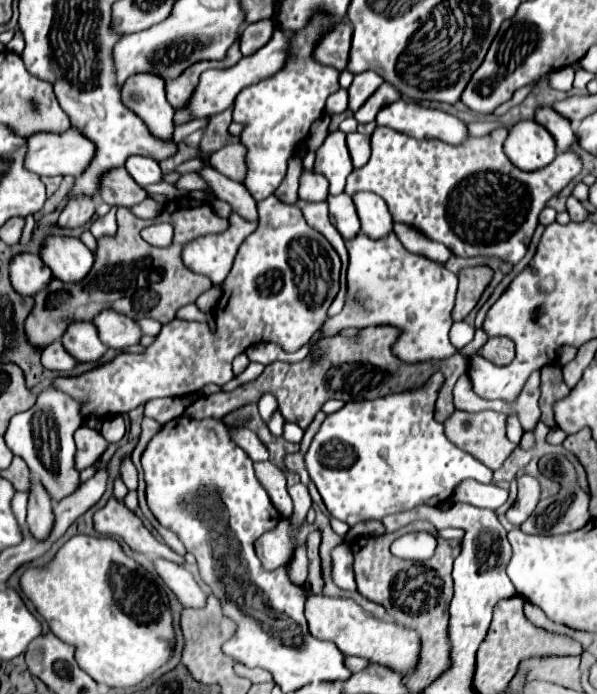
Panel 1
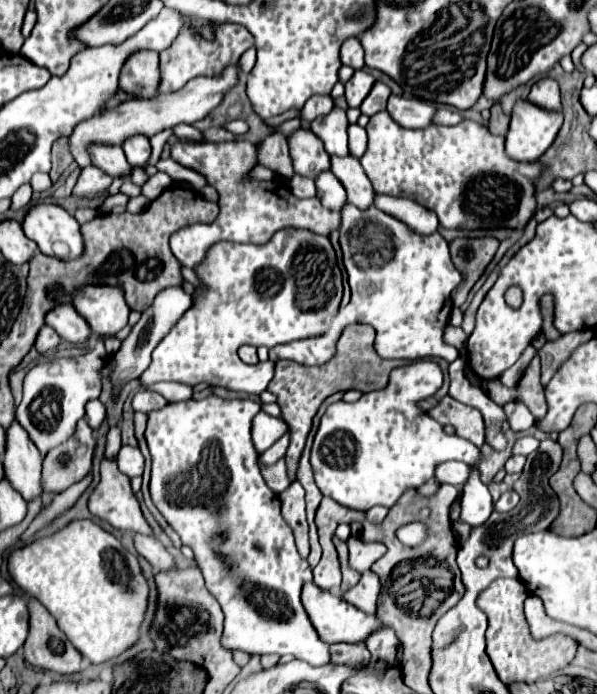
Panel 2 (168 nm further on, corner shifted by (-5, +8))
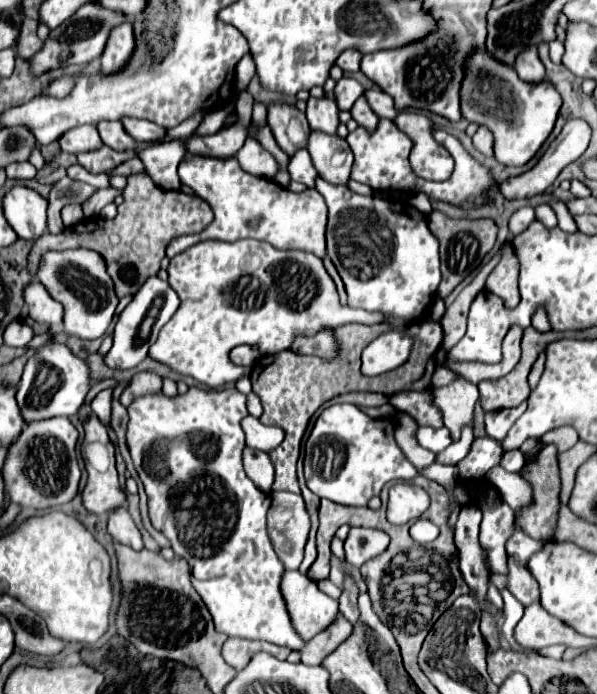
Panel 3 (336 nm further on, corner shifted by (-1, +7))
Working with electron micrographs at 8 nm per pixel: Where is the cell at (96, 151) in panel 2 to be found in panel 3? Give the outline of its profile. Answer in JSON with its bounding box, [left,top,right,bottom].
[59,126,103,154]

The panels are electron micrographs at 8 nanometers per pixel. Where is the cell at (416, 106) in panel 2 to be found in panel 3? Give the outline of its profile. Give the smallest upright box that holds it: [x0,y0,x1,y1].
[365,90,399,120]

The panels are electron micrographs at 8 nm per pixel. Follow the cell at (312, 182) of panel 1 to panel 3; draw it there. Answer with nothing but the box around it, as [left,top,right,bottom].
[267,104,311,156]

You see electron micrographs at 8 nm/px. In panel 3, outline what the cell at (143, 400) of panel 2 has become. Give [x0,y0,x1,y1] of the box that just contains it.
[121,372,163,406]

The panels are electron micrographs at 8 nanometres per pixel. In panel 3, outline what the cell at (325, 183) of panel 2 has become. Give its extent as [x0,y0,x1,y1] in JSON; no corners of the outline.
[289,150,317,188]

